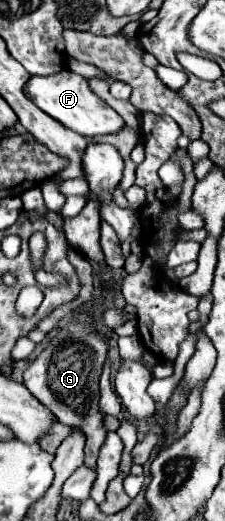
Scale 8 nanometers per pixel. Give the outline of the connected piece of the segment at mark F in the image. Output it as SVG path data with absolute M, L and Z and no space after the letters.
M63 68L57 74L51 76L33 76L27 86L25 86L25 94L49 116L53 116L55 120L59 120L63 126L71 128L73 132L93 138L93 136L103 136L103 134L117 134L121 132L121 128L125 128L125 120L105 102L101 100L89 86L89 82L71 72L69 68Z

